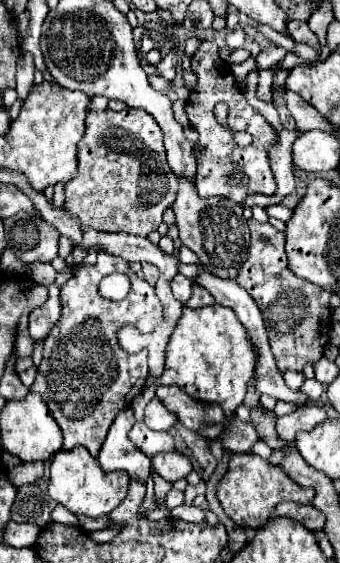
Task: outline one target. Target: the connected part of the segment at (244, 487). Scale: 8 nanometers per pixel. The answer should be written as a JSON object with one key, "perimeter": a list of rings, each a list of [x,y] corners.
{"perimeter":[[[230,454],[228,472],[222,476],[220,486],[216,490],[218,502],[224,508],[224,512],[242,528],[254,528],[258,530],[264,526],[272,516],[274,508],[282,500],[292,500],[300,504],[310,504],[314,498],[314,490],[304,490],[296,482],[292,482],[280,466],[274,466],[258,456],[252,454]]]}

